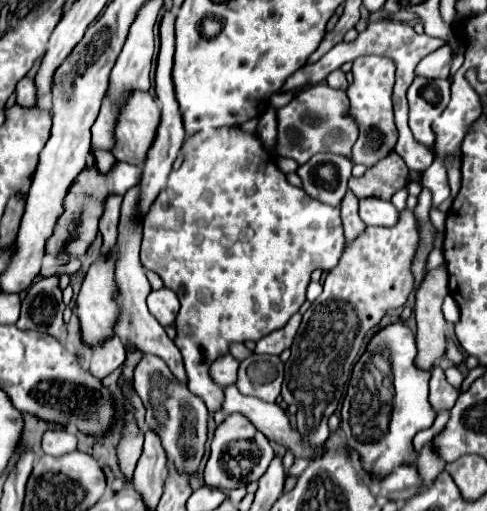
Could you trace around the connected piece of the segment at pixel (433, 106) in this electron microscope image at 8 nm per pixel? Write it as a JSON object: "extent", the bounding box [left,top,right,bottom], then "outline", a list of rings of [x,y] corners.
{"extent":[408,78,450,156],"outline":[[[416,78],[408,88],[410,104],[410,130],[414,138],[428,146],[436,156],[436,134],[432,122],[444,112],[450,102],[450,82],[448,80],[426,80]]]}

